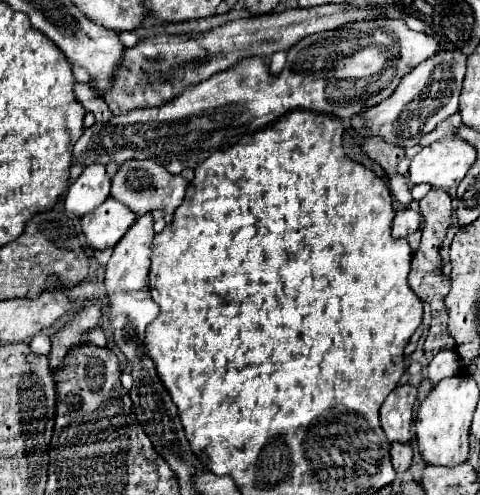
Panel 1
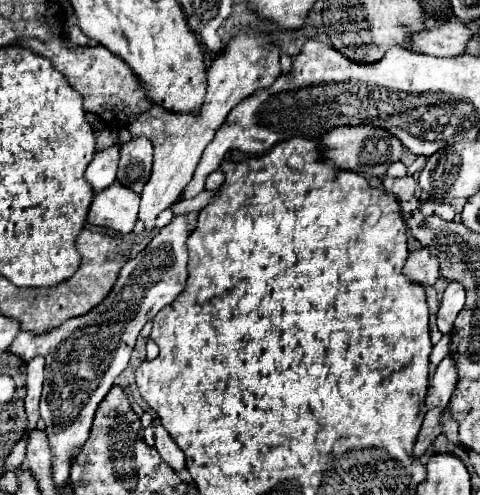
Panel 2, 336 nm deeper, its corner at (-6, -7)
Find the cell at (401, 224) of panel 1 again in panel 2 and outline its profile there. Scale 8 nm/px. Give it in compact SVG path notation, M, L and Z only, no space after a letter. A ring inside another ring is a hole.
M420 248L408 254L406 264L404 264L404 274L414 280L420 282L424 286L434 284L438 278L438 260L436 256L430 254L430 248Z

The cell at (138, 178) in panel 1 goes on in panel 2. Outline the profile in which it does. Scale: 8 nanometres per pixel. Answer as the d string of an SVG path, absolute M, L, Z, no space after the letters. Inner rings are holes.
M132 138L120 146L120 166L116 180L140 194L152 172L152 142L144 138Z

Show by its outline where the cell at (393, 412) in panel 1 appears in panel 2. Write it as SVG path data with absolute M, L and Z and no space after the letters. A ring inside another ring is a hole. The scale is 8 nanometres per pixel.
M446 356L434 376L430 378L430 386L428 386L428 392L426 392L426 408L432 410L432 408L444 408L446 404L449 404L450 398L456 386L456 368L454 368L454 362L450 360L450 356Z

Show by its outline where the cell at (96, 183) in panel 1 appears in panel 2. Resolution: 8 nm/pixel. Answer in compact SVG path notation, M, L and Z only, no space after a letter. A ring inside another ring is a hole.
M110 146L94 154L94 160L86 168L86 182L92 186L94 192L102 192L116 180L119 158L119 146Z

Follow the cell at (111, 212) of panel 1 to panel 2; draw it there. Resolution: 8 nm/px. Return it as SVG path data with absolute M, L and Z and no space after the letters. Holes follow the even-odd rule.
M120 182L108 186L102 194L98 192L92 200L88 222L94 226L104 226L120 234L130 234L138 220L140 196L122 188Z

